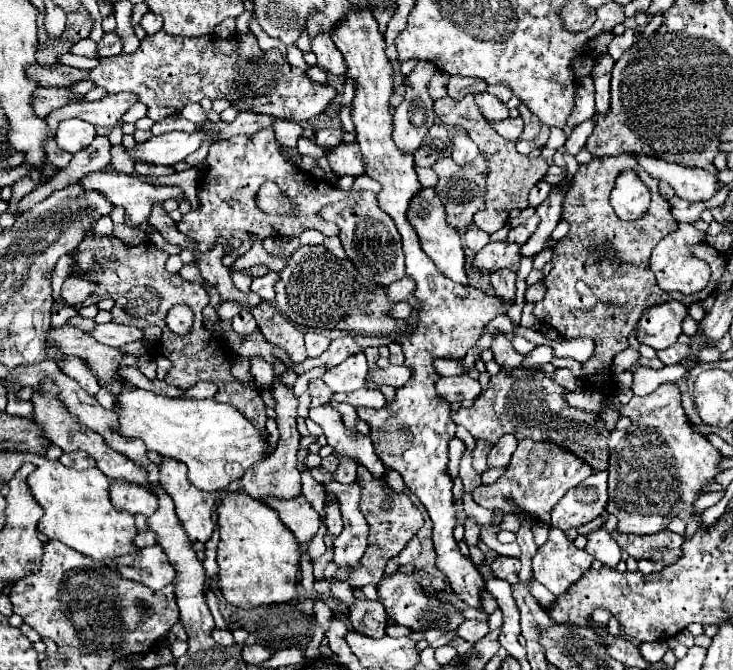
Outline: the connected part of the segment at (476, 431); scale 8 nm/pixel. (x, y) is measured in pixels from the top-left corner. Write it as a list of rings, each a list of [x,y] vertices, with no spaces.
[[[502,368],[490,378],[488,390],[482,392],[470,408],[460,408],[454,412],[452,420],[458,426],[464,426],[474,436],[474,440],[494,444],[504,434],[512,434],[516,440],[530,438],[534,442],[550,442],[582,458],[592,470],[608,470],[612,450],[608,446],[610,430],[606,428],[606,422],[600,420],[596,412],[570,406],[564,398],[566,392],[566,388],[556,384],[540,368]]]

